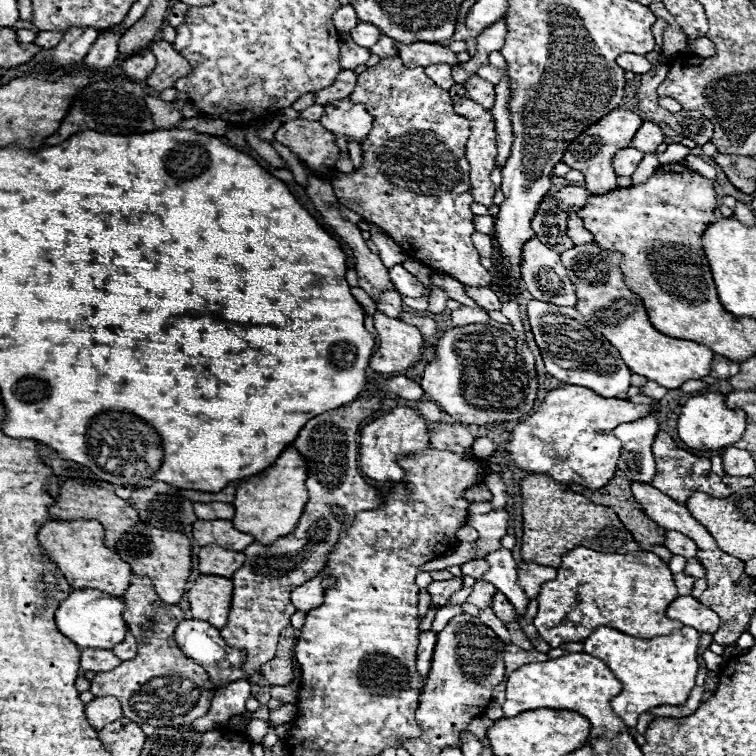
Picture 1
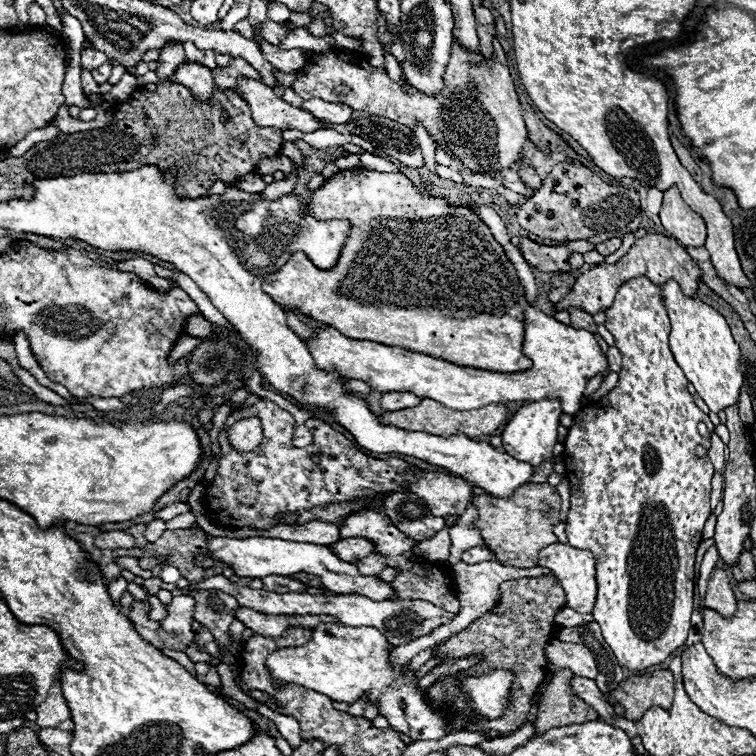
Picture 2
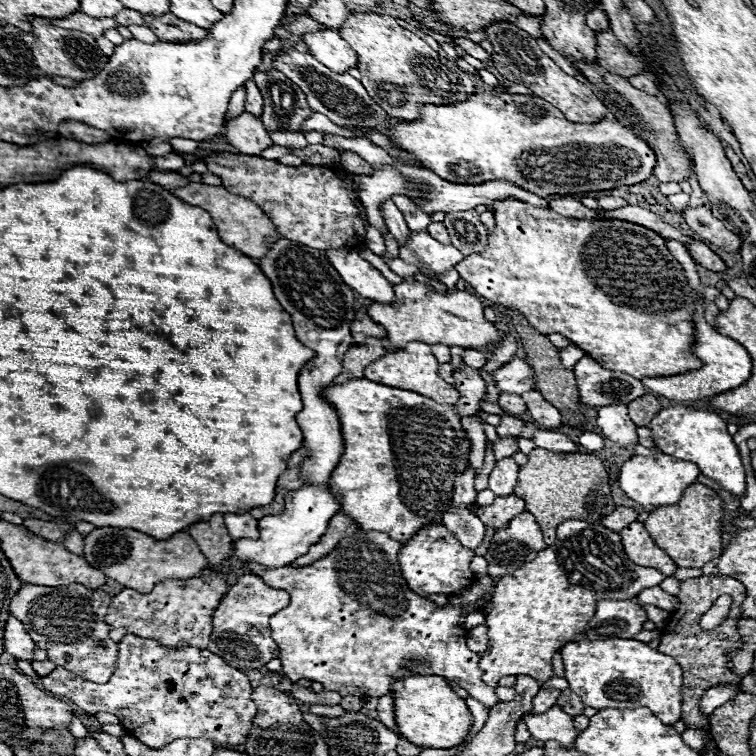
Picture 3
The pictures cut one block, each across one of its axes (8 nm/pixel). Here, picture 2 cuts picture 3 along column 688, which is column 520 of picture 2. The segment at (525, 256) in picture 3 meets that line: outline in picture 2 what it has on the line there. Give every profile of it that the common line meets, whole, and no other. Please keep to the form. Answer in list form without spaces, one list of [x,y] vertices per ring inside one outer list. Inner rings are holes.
[[[354,168],[354,170],[342,170],[338,174],[334,174],[332,178],[326,180],[326,184],[322,184],[310,198],[308,204],[310,212],[314,218],[318,220],[350,220],[352,228],[350,228],[350,236],[348,242],[340,254],[340,260],[336,264],[336,268],[332,270],[318,270],[304,252],[294,252],[288,262],[274,274],[270,274],[264,282],[262,282],[262,290],[282,308],[288,310],[296,310],[316,322],[322,322],[326,326],[336,328],[340,334],[354,338],[354,340],[370,340],[370,342],[378,342],[378,344],[386,344],[386,346],[398,346],[398,348],[406,348],[406,350],[414,350],[420,354],[430,354],[434,358],[442,358],[446,362],[458,364],[458,366],[468,366],[468,368],[478,368],[478,370],[490,370],[490,372],[520,372],[520,370],[528,370],[532,366],[532,362],[522,354],[522,342],[524,342],[524,310],[526,310],[526,296],[524,296],[524,288],[518,282],[516,270],[512,266],[512,262],[508,260],[506,252],[502,250],[502,246],[494,240],[492,232],[488,230],[488,226],[468,208],[462,206],[448,206],[444,200],[438,198],[428,198],[422,192],[418,192],[418,188],[400,172],[370,172],[370,170],[362,170],[362,168]]]

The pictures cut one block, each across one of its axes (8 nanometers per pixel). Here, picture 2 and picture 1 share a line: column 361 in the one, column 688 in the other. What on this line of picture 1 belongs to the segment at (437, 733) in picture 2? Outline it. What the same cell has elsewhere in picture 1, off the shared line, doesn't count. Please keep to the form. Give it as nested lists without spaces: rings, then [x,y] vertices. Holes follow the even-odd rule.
[[[600,626],[594,630],[592,636],[584,640],[584,652],[600,658],[608,664],[614,676],[622,682],[622,692],[612,698],[612,710],[630,726],[634,728],[638,716],[648,712],[654,706],[672,704],[680,706],[688,700],[694,680],[698,674],[698,640],[700,632],[696,628],[682,628],[680,632],[658,636],[658,638],[634,638],[620,630]]]

